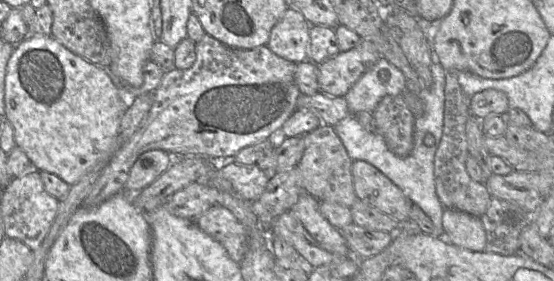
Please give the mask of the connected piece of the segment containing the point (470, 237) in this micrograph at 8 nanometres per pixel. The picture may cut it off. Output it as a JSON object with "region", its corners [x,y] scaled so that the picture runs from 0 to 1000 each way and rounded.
{"region":[[[803,740],[798,765],[803,847],[830,883],[870,897],[877,829],[865,772],[821,744]]]}

